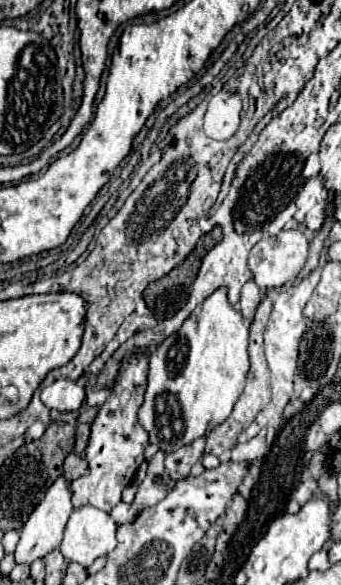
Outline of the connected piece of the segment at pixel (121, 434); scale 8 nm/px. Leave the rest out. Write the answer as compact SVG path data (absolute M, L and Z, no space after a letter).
M144 351L142 355L138 355L138 357L130 357L130 359L124 363L124 367L122 367L122 371L120 371L120 375L118 375L118 379L116 379L116 387L114 387L112 395L110 395L110 397L106 399L106 403L100 407L100 411L98 411L98 415L96 415L96 419L94 419L94 423L92 423L92 433L90 433L90 441L88 441L88 447L86 447L86 461L88 461L88 465L90 465L90 473L88 473L86 477L78 477L78 479L74 479L74 481L70 483L74 507L82 507L82 505L90 503L90 505L94 505L96 509L102 509L102 511L108 511L108 513L110 513L112 507L120 503L120 495L122 495L124 487L132 483L132 479L134 479L134 475L136 475L136 471L138 471L138 467L144 463L144 451L146 451L146 447L148 447L148 443L150 443L150 441L148 441L148 431L146 431L146 429L140 425L140 421L138 421L138 409L140 409L140 403L142 403L142 397L144 397L146 375L148 375L148 363L144 361L144 355L146 355L146 351Z

